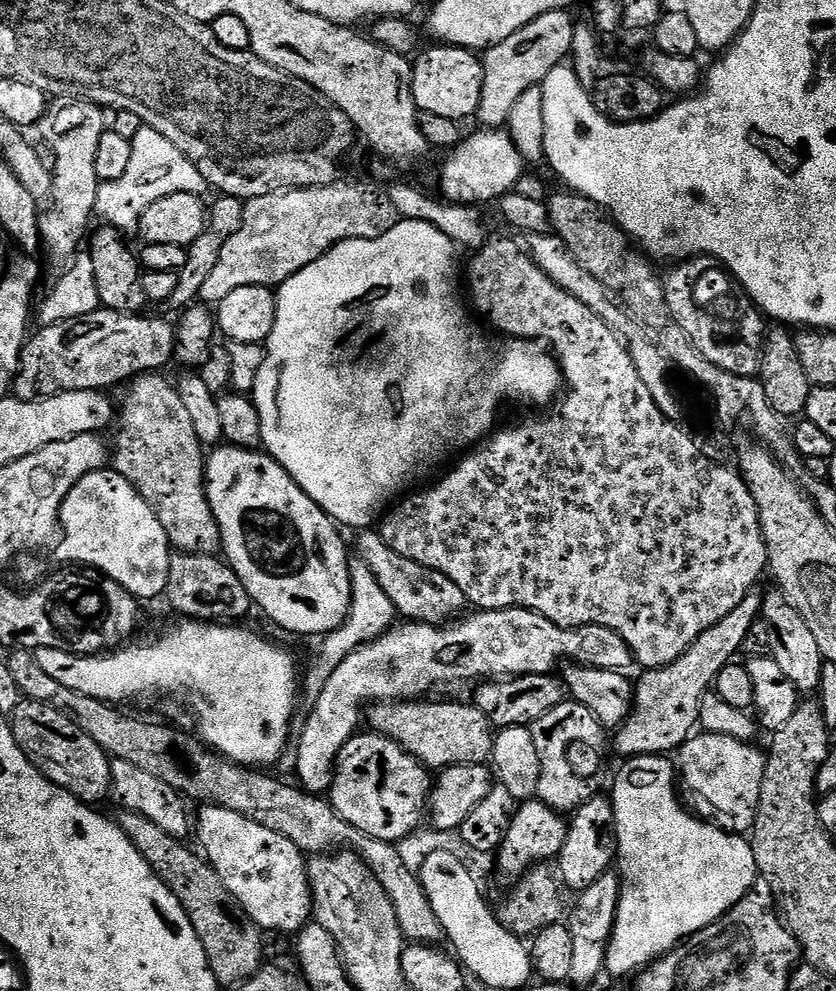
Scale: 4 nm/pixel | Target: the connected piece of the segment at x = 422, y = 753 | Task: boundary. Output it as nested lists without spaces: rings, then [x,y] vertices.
[[[435,699],[393,700],[371,705],[366,724],[371,731],[402,746],[416,761],[429,770],[443,770],[459,764],[489,763],[494,729],[475,703],[435,704]]]

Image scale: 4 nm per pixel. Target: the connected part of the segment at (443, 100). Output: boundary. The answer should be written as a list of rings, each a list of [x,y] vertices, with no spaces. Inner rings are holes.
[[[425,47],[415,57],[412,66],[412,89],[416,107],[420,112],[438,114],[442,118],[461,122],[467,121],[467,116],[475,117],[480,111],[484,81],[484,65],[481,57],[467,48],[435,47],[428,49]]]

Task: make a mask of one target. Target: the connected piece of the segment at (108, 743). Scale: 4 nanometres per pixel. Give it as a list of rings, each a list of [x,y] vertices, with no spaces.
[[[12,650],[7,653],[6,659],[14,682],[18,682],[21,697],[34,702],[42,702],[42,706],[50,706],[50,710],[58,710],[58,714],[70,718],[70,722],[74,722],[74,726],[78,726],[78,730],[82,730],[82,734],[94,738],[94,742],[98,742],[98,746],[102,746],[104,753],[112,760],[121,760],[139,766],[141,770],[149,772],[154,778],[166,782],[166,786],[174,786],[174,790],[189,801],[197,800],[197,805],[217,804],[219,808],[234,810],[234,814],[242,814],[246,818],[250,818],[250,822],[258,822],[258,826],[266,826],[266,830],[274,830],[274,834],[282,834],[282,838],[290,838],[290,842],[294,842],[294,846],[298,846],[300,851],[305,854],[328,854],[333,850],[347,848],[357,852],[370,866],[370,870],[386,890],[390,902],[394,902],[394,914],[398,914],[398,926],[402,930],[405,941],[436,946],[441,943],[439,940],[445,939],[442,926],[426,898],[424,887],[420,885],[419,875],[412,872],[402,862],[396,844],[388,844],[385,840],[370,838],[366,834],[362,834],[357,828],[350,826],[350,822],[342,819],[327,799],[306,792],[295,783],[292,783],[293,785],[283,784],[282,781],[267,776],[264,773],[267,771],[236,764],[233,760],[228,760],[225,756],[220,755],[219,752],[212,751],[195,735],[187,736],[186,733],[179,732],[178,729],[171,728],[168,724],[151,724],[148,720],[127,716],[123,712],[125,710],[123,707],[108,704],[105,700],[98,698],[90,698],[90,694],[82,694],[78,690],[70,690],[70,686],[62,686],[62,682],[58,682],[58,678],[50,678],[50,674],[46,674],[46,670],[42,670],[42,666],[36,661],[36,657],[31,651]]]

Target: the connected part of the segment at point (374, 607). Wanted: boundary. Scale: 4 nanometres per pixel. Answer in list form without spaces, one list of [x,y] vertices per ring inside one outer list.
[[[352,558],[349,559],[348,569],[352,579],[352,605],[342,626],[323,637],[324,645],[320,648],[320,657],[312,664],[312,672],[316,676],[320,676],[319,678],[327,678],[330,674],[334,674],[335,668],[351,652],[363,644],[379,639],[398,620],[396,608],[390,602],[390,598],[386,596],[386,590],[382,590],[382,586],[378,586],[370,566],[366,566],[366,562],[362,562],[358,558]]]

